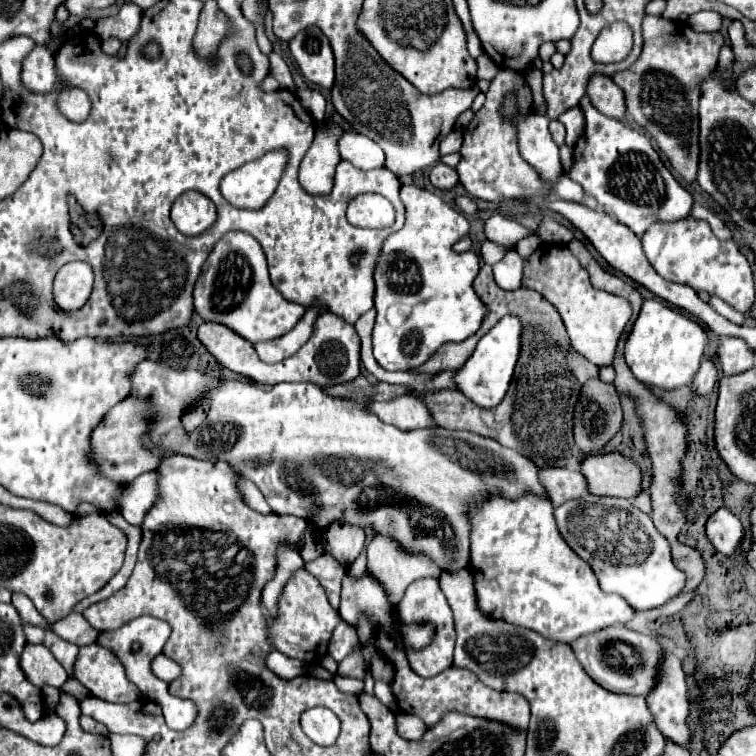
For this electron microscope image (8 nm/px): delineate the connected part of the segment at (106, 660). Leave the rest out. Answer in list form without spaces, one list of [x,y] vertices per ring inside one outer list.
[[[96,644],[80,648],[74,664],[74,678],[80,680],[96,698],[108,702],[140,700],[140,690],[128,682],[124,666],[106,648]]]

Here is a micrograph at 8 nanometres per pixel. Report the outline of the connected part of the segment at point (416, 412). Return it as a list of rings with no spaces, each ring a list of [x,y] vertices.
[[[406,396],[396,398],[388,402],[370,402],[370,410],[384,422],[392,424],[400,430],[414,430],[414,428],[426,428],[436,426],[430,418],[430,412],[424,402]]]

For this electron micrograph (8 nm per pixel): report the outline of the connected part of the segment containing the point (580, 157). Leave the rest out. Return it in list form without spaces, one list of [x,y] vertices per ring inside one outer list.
[[[588,98],[580,100],[580,108],[586,118],[586,130],[574,148],[574,166],[568,176],[584,188],[584,194],[596,198],[606,214],[626,224],[636,236],[642,236],[656,222],[688,218],[692,196],[674,180],[650,140],[640,130],[600,114]]]

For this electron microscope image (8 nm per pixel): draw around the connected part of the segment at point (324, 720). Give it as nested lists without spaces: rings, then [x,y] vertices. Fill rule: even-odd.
[[[312,708],[302,714],[302,730],[316,744],[332,744],[340,734],[340,720],[328,708]]]

